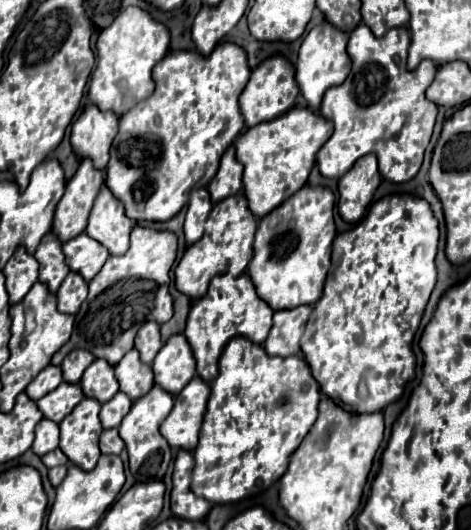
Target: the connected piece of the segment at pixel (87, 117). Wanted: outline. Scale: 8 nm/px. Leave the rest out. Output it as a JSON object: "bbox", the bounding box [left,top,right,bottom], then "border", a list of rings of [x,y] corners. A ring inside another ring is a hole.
{"bbox":[71,105,119,169],"border":[[[87,105],[71,125],[71,147],[81,159],[91,159],[95,169],[105,169],[109,149],[119,129],[119,117],[113,111],[99,111],[97,105]]]}

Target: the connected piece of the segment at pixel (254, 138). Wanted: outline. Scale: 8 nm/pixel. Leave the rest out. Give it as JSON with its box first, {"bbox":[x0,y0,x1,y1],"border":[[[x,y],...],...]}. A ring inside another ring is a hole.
{"bbox":[235,107,333,217],"border":[[[293,107],[273,121],[243,131],[235,141],[235,157],[245,167],[243,191],[255,217],[265,217],[295,191],[299,191],[315,165],[317,151],[333,133],[333,123],[307,107]]]}

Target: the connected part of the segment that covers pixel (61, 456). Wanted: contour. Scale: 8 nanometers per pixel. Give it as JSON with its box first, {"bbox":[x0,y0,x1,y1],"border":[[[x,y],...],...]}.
{"bbox":[41,449,69,469],"border":[[[55,449],[55,451],[47,453],[47,455],[43,455],[41,459],[43,459],[43,463],[45,463],[49,469],[51,469],[51,467],[57,467],[57,465],[67,465],[67,463],[69,463],[69,459],[65,457],[65,453],[63,453],[61,449]]]}

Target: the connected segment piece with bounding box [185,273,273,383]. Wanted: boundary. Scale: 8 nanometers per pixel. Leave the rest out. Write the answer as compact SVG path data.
M247 273L239 277L227 277L227 275L215 277L209 285L207 295L193 303L187 317L185 337L197 361L197 375L203 381L211 383L217 377L217 363L223 347L227 345L229 339L237 335L247 337L253 343L263 343L271 329L271 317L273 317L273 309L255 293L255 287Z

